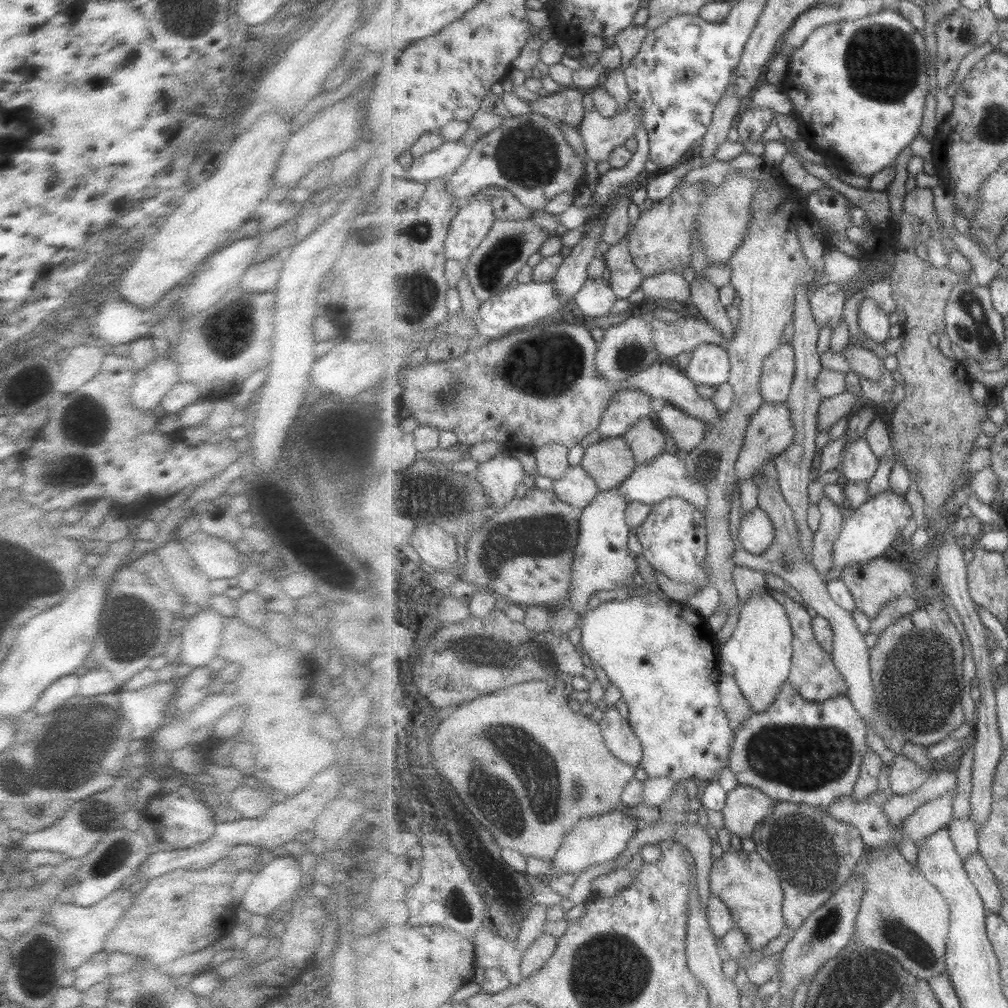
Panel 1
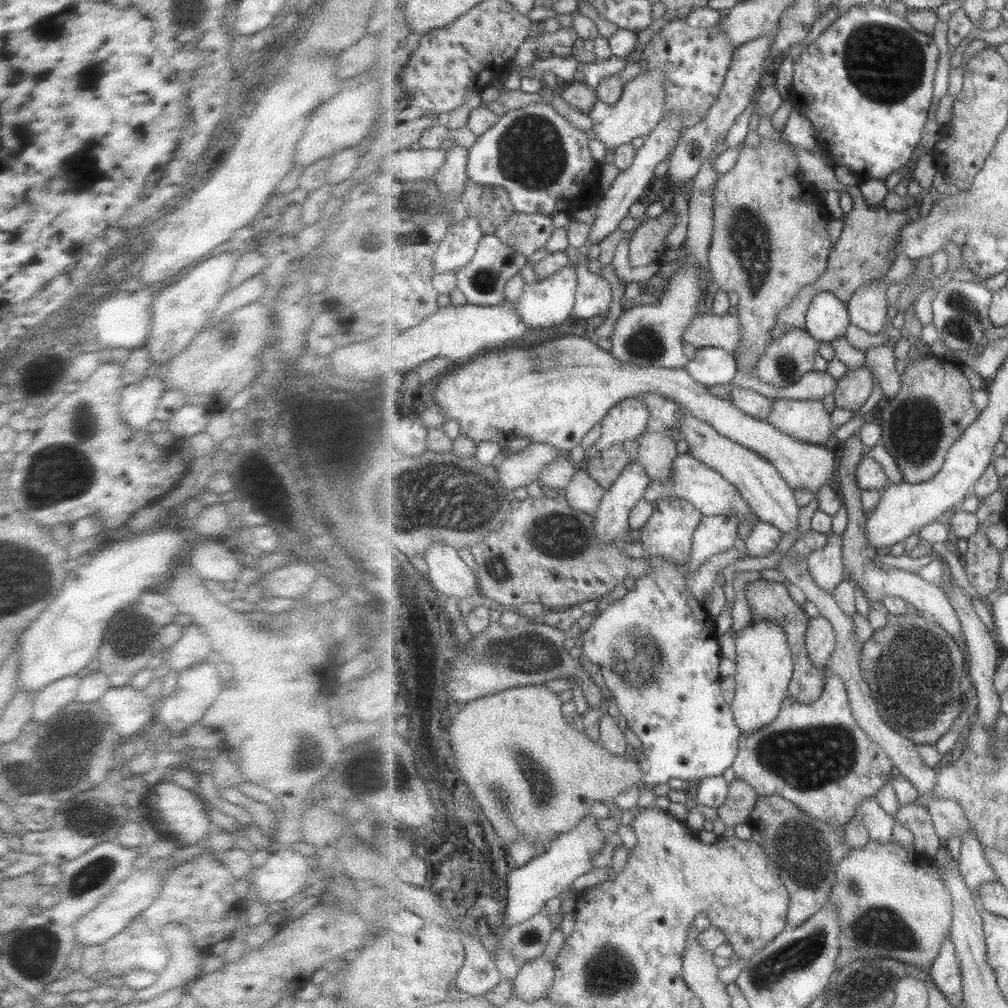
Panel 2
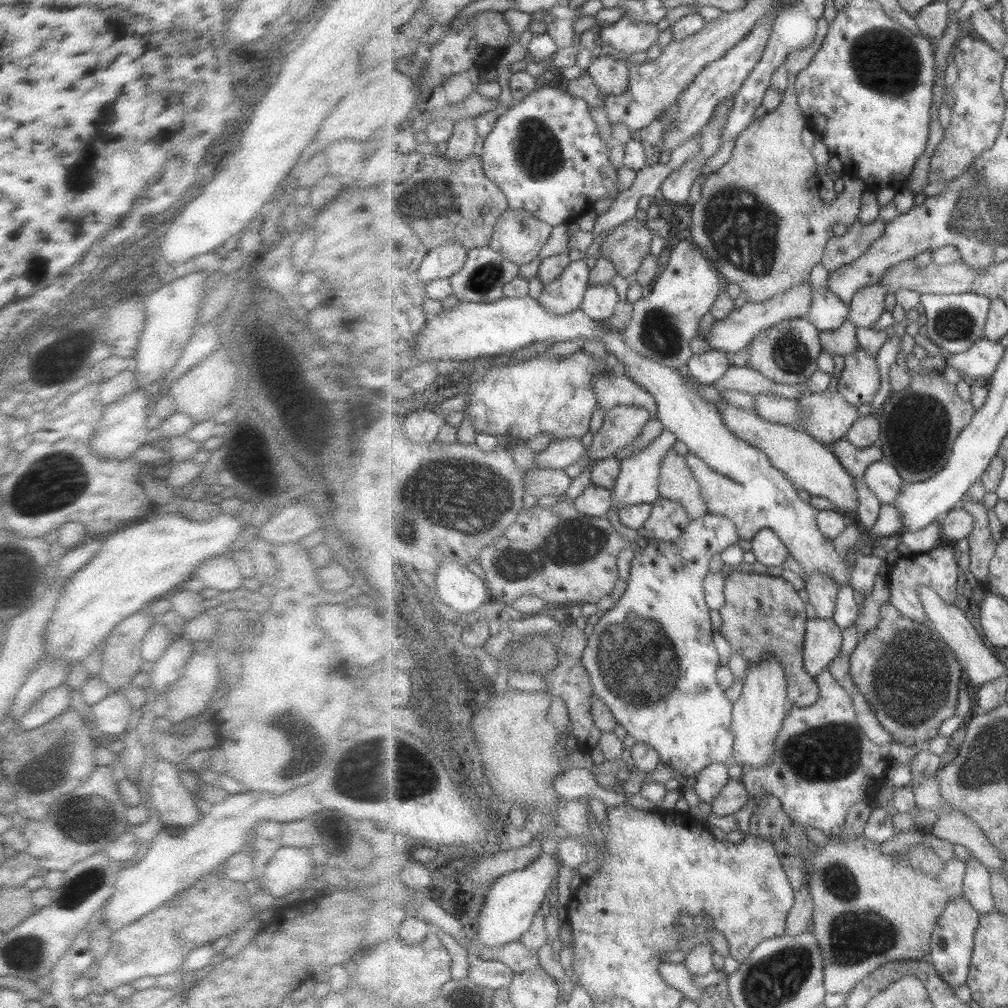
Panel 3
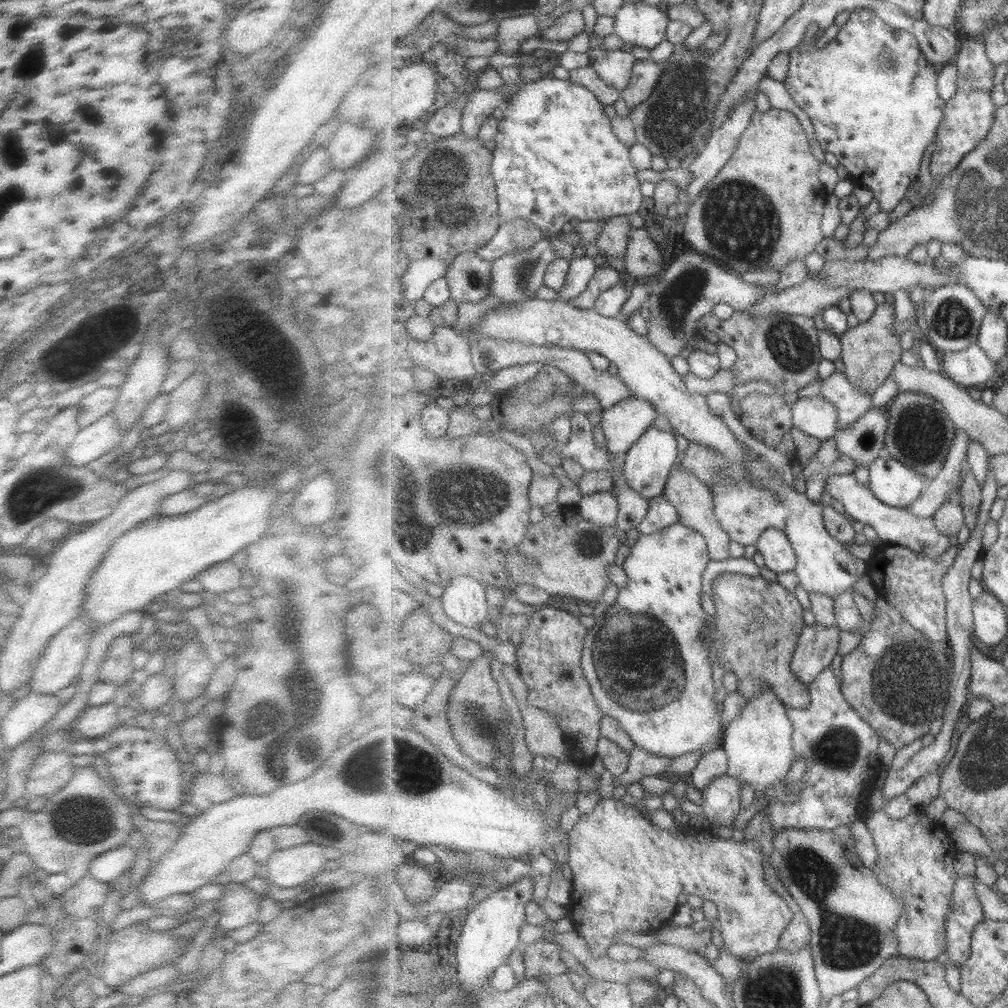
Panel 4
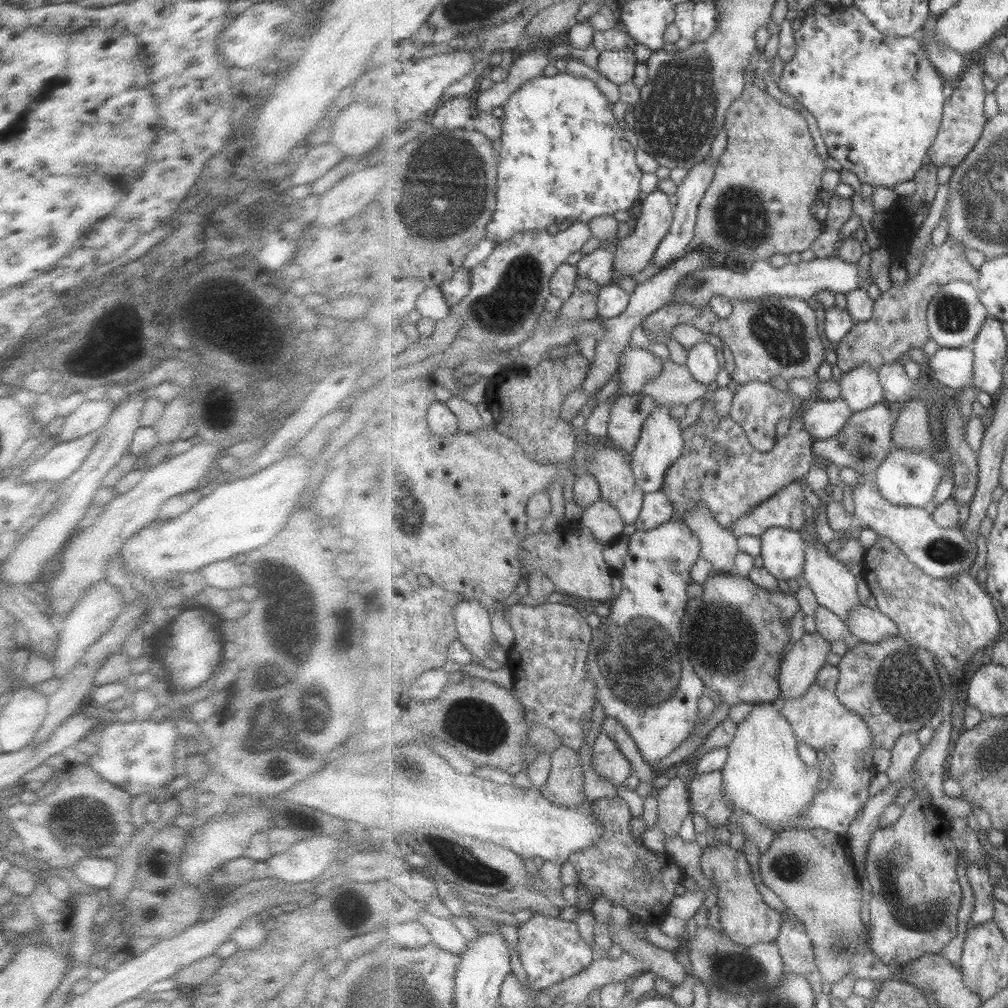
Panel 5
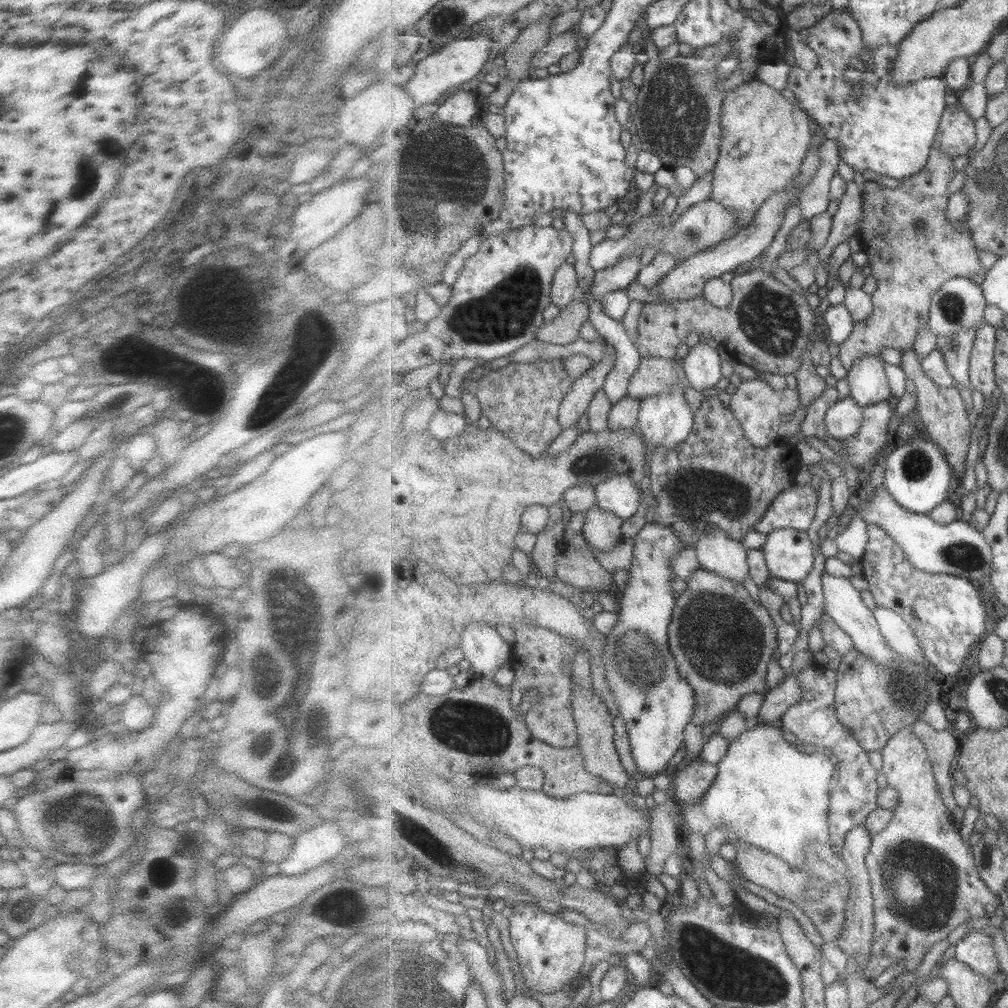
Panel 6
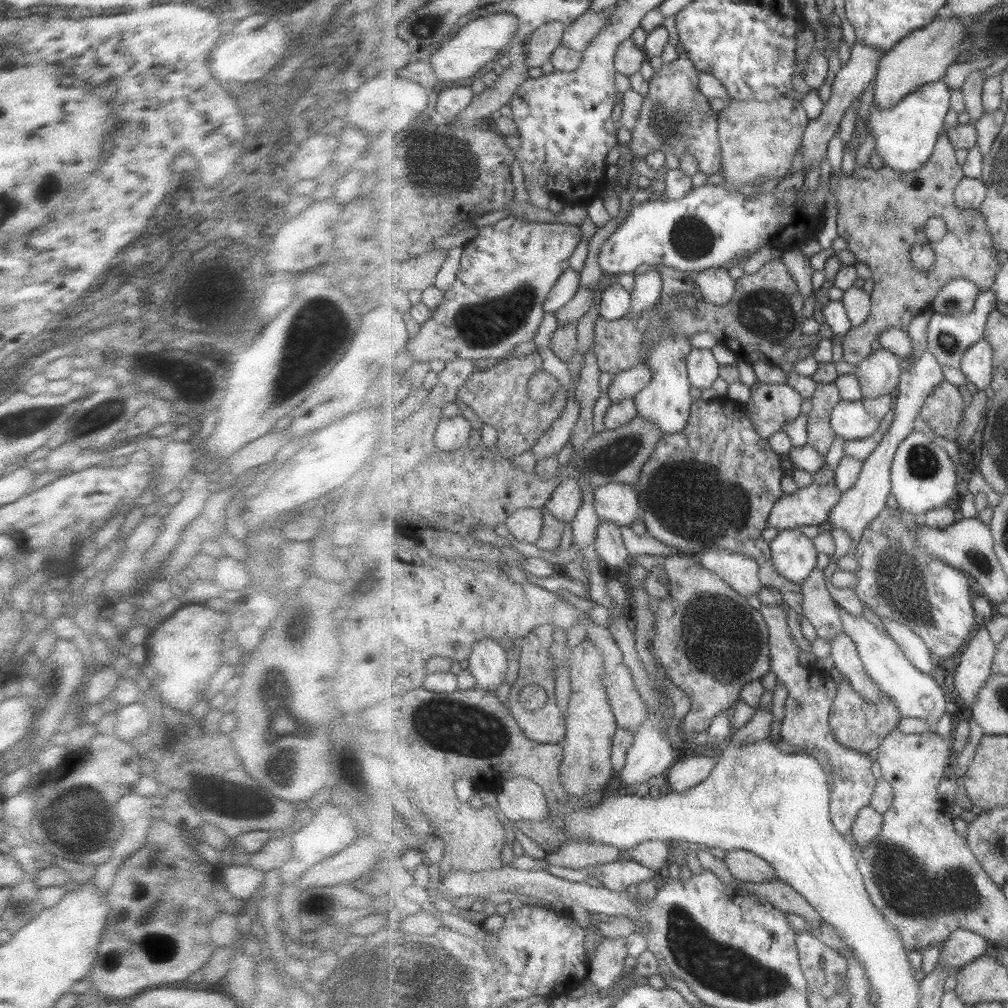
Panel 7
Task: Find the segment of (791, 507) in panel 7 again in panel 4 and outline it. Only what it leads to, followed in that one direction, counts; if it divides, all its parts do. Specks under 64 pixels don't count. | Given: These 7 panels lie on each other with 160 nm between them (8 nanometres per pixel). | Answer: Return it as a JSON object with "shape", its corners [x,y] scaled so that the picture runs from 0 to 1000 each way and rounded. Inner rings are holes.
{"shape":[[[715,475],[709,479],[706,487],[708,488],[709,510],[726,538],[745,542],[745,540],[751,540],[753,533],[762,524],[779,526],[779,512],[776,510],[775,496],[772,496],[768,488],[758,486],[754,481],[748,481],[743,477],[727,480],[721,475]]]}

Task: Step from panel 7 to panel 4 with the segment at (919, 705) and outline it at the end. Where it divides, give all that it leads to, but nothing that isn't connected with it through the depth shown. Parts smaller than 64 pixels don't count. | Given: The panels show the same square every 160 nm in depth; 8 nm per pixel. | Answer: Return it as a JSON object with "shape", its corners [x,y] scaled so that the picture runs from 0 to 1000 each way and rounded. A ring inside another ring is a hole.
{"shape":[[[756,455],[747,457],[742,464],[742,474],[753,479],[754,483],[768,488],[775,496],[776,510],[779,512],[779,528],[788,541],[792,559],[788,568],[794,575],[794,580],[804,588],[819,589],[829,594],[833,589],[844,585],[845,581],[861,567],[861,560],[852,556],[844,546],[840,546],[819,523],[817,517],[817,503],[823,500],[824,491],[819,487],[813,499],[807,498],[802,489],[793,489],[782,482],[766,463],[759,460]]]}

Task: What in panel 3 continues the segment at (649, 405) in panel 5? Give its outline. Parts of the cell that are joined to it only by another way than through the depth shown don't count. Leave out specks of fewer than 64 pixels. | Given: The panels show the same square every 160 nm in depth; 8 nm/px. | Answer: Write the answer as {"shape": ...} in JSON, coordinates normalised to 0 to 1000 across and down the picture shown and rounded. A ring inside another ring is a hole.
{"shape":[[[612,402],[600,408],[597,422],[591,430],[587,431],[586,440],[582,443],[580,450],[576,452],[575,457],[561,464],[563,470],[568,476],[572,471],[575,471],[578,467],[585,464],[589,460],[589,456],[594,457],[607,453],[613,446],[624,442],[636,431],[639,423],[646,417],[647,414],[644,408],[630,402]]]}

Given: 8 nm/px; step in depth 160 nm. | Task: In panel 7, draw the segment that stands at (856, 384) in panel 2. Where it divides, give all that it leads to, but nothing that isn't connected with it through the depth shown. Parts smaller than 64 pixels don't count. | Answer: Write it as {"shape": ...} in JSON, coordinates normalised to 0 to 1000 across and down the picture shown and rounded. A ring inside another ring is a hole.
{"shape":[[[934,133],[929,143],[927,153],[918,165],[908,171],[888,171],[886,167],[875,165],[866,168],[860,161],[857,165],[849,165],[844,176],[836,171],[824,172],[822,178],[823,188],[829,190],[832,199],[831,233],[841,241],[851,261],[860,263],[865,270],[867,289],[864,291],[865,308],[862,316],[852,323],[845,325],[843,329],[834,336],[837,351],[835,357],[847,362],[855,360],[867,348],[864,343],[868,337],[880,328],[890,325],[898,329],[902,328],[904,318],[907,317],[917,307],[924,305],[926,300],[942,281],[946,278],[957,277],[965,280],[973,289],[981,289],[987,284],[990,270],[993,268],[989,246],[986,245],[982,227],[971,207],[953,207],[947,198],[947,188],[954,181],[956,174],[955,164],[947,157],[947,147],[941,135]],[[932,214],[938,221],[938,231],[933,238],[922,239],[918,232],[918,223],[922,216]],[[922,241],[928,249],[928,262],[922,268],[908,266],[905,256],[906,245],[910,242]]]}

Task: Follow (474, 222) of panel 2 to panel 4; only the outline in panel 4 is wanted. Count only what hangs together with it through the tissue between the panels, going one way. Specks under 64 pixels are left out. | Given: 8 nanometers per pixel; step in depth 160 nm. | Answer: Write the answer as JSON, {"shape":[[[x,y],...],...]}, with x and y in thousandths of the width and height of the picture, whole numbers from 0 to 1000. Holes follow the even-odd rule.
{"shape":[[[434,256],[409,259],[398,278],[402,298],[419,307],[424,286],[432,278],[442,275],[445,265],[443,260],[434,258]]]}

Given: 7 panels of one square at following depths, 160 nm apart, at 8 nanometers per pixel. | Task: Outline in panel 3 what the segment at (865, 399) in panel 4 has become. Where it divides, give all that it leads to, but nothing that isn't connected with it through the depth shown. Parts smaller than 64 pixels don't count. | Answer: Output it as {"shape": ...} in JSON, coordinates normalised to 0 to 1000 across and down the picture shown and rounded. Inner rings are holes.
{"shape":[[[821,386],[815,390],[797,392],[793,396],[797,419],[792,425],[823,442],[838,435],[843,425],[852,417],[852,407],[844,402],[834,389]]]}

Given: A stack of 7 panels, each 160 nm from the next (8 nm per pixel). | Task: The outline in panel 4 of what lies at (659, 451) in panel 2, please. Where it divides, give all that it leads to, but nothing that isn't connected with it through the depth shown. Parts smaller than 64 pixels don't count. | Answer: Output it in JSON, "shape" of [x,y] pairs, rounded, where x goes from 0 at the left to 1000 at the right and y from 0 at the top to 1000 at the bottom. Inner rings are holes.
{"shape":[[[674,458],[669,462],[669,466],[666,467],[664,471],[661,486],[658,491],[673,505],[676,520],[682,521],[684,524],[696,529],[705,557],[717,557],[725,554],[724,540],[726,536],[721,530],[720,525],[718,525],[712,517],[712,512],[708,507],[708,488],[702,480],[693,476],[693,473],[684,468],[676,458]]]}

